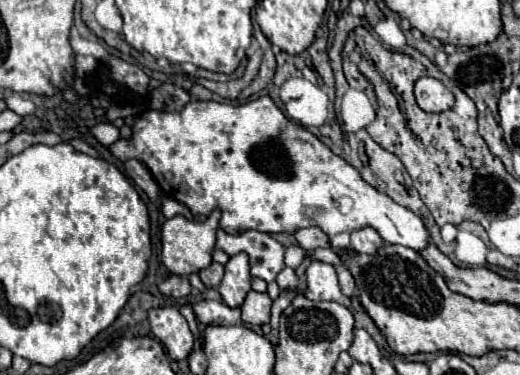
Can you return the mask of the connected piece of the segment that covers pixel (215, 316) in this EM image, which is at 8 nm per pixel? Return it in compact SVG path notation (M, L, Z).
M200 301L192 309L204 325L236 325L242 317L240 307L232 309L222 301Z

